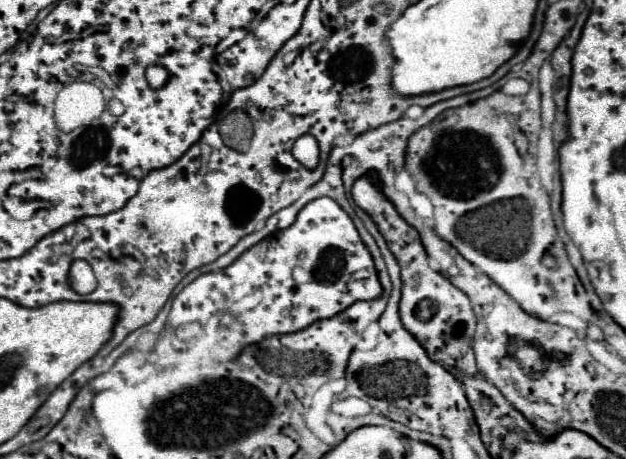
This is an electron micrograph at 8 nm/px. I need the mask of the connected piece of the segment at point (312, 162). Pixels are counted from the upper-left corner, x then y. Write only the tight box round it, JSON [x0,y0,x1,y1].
[293,135,319,170]

